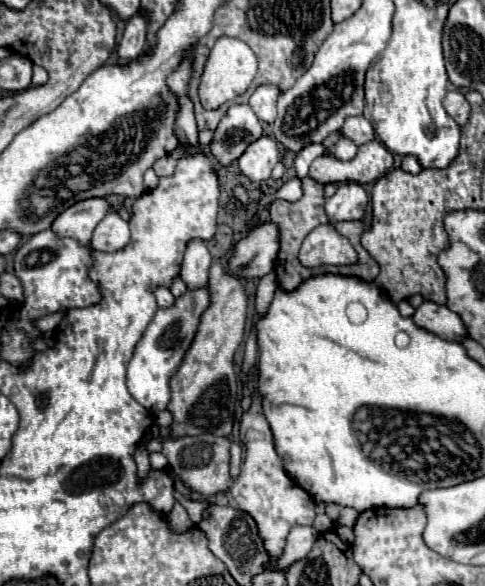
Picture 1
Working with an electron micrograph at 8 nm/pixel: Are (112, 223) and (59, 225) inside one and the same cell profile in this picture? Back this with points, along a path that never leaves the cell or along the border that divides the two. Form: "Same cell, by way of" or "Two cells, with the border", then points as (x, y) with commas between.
Two cells, with the border (89, 247), (89, 243), (94, 228), (98, 225), (98, 222), (101, 222), (102, 218), (104, 218), (106, 214), (109, 214), (111, 211), (115, 209)

